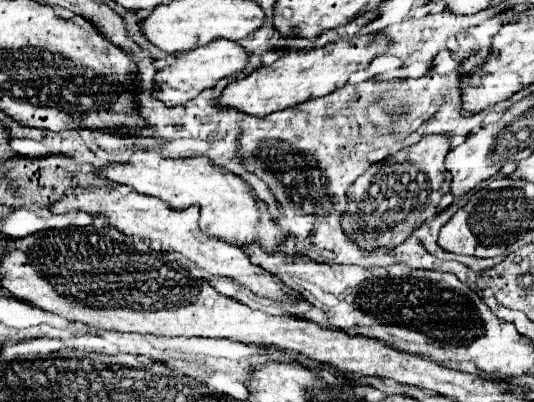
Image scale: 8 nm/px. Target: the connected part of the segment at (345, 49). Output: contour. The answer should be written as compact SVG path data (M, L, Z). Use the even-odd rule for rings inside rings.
M344 38L332 44L326 44L318 50L300 50L300 52L288 52L282 58L278 58L270 66L262 66L248 74L242 80L230 82L222 94L218 96L218 106L236 108L238 112L250 114L250 116L268 116L276 110L284 110L296 104L302 104L310 98L320 98L336 88L342 88L348 82L348 76L356 70L368 68L368 64L384 54L388 50L388 40L380 38L374 42L364 44L358 38Z

